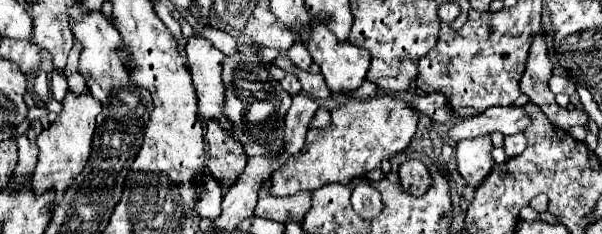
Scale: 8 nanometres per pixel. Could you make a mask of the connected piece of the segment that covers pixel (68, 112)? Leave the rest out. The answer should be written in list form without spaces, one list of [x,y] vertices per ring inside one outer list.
[[[67,94],[61,104],[63,104],[63,110],[57,116],[57,120],[47,130],[43,130],[37,138],[39,160],[37,160],[37,168],[33,172],[33,180],[31,180],[35,196],[45,194],[47,190],[55,192],[55,200],[47,206],[49,214],[53,214],[53,210],[61,202],[65,190],[71,186],[75,176],[87,164],[87,156],[91,152],[91,140],[93,140],[93,132],[95,132],[95,118],[101,112],[101,104],[91,94],[87,94],[87,96]]]

